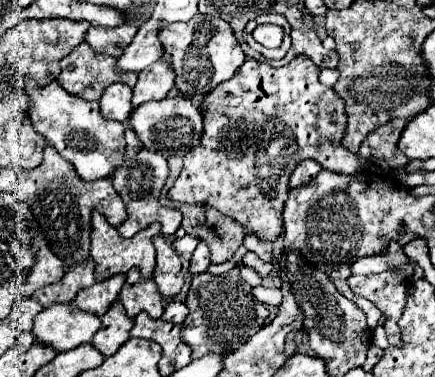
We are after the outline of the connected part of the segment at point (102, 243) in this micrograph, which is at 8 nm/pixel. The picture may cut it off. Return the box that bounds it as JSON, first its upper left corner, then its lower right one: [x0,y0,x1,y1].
[90,213,160,281]

